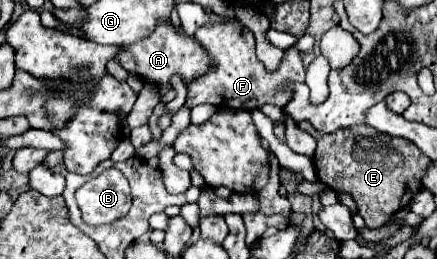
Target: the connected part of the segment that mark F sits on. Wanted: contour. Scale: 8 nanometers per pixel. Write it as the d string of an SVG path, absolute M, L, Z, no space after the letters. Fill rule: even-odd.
M238 19L234 21L220 21L220 23L204 23L194 37L198 43L216 59L216 71L202 75L200 79L192 81L188 85L188 97L186 105L194 107L200 103L210 103L218 109L244 109L244 111L254 111L260 109L266 103L272 103L280 108L286 106L292 97L291 91L286 91L283 87L287 81L304 81L306 69L302 65L298 49L286 49L284 57L278 65L276 71L268 71L262 61L256 57L256 41L254 33L244 27Z

